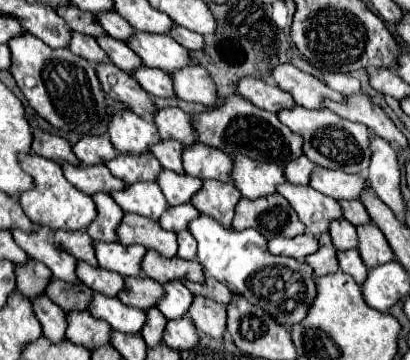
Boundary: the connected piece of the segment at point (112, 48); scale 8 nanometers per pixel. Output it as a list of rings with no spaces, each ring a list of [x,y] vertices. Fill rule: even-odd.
[[[96,37],[96,41],[100,43],[100,47],[108,53],[108,57],[112,57],[112,63],[116,67],[120,67],[126,73],[132,73],[136,67],[142,65],[140,57],[124,43],[124,41],[116,41],[114,37]]]

